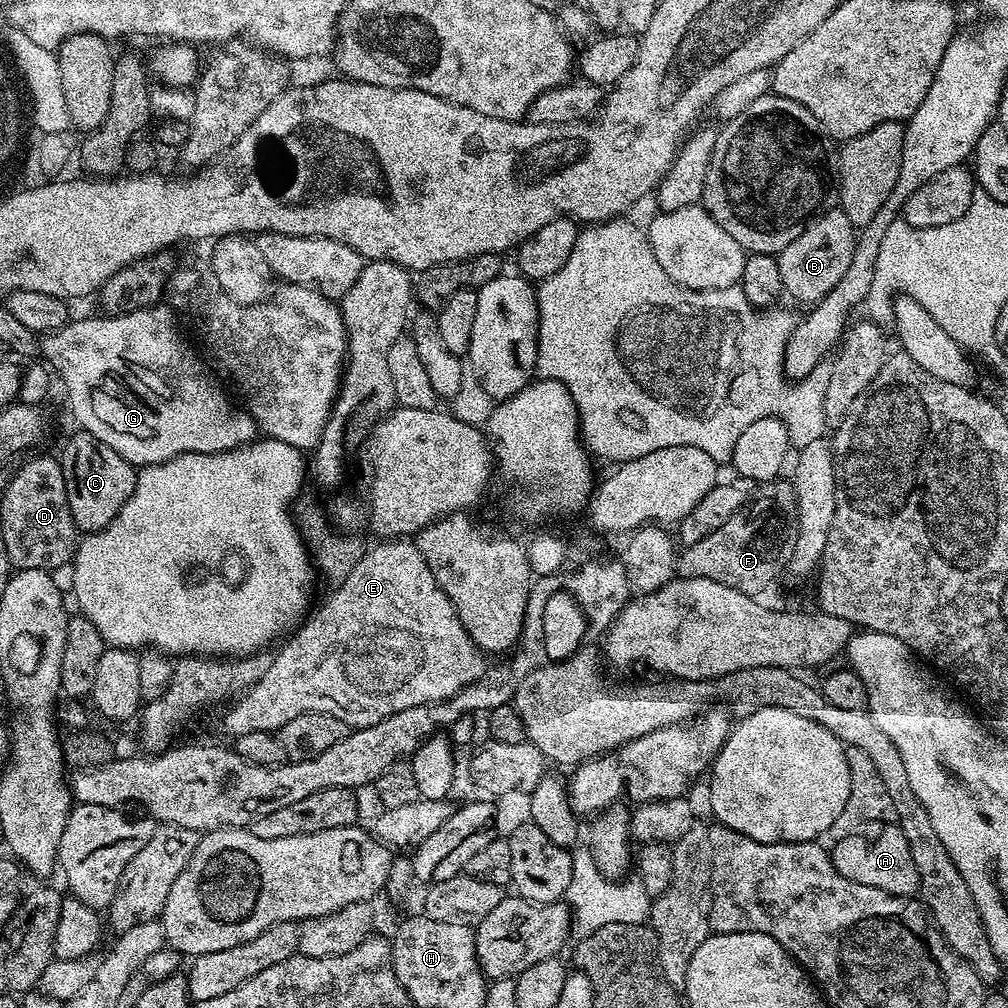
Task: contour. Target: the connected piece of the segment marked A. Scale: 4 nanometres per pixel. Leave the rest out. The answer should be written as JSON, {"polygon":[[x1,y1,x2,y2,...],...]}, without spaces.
{"polygon":[[885,824,873,832,876,833,868,837,864,834,847,836,831,845,832,861,838,874,842,874,842,878,850,878,850,882,862,882,866,886,874,886,874,890,886,890,886,894,915,897,920,890,920,879,906,834,902,834,896,824]]}

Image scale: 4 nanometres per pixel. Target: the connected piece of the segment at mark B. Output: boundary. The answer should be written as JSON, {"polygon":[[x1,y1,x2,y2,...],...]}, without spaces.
{"polygon":[[839,210,821,212,816,219,804,225,802,234,798,234,798,238,794,238,794,242,790,242,790,246,778,254,783,291,806,306,812,306,830,294,830,290,838,285,849,269,857,233,850,218,846,218,846,214]]}

